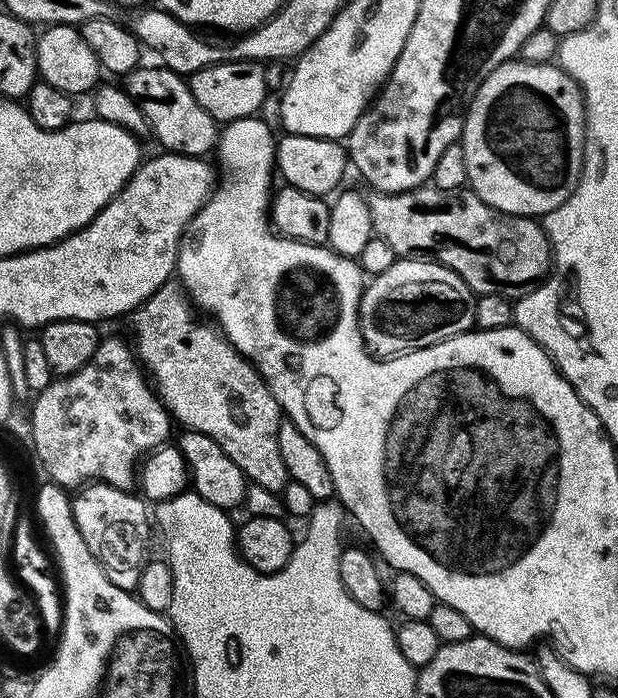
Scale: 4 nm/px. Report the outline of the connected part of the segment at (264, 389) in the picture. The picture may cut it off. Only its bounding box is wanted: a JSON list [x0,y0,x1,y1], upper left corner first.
[130,283,289,494]

